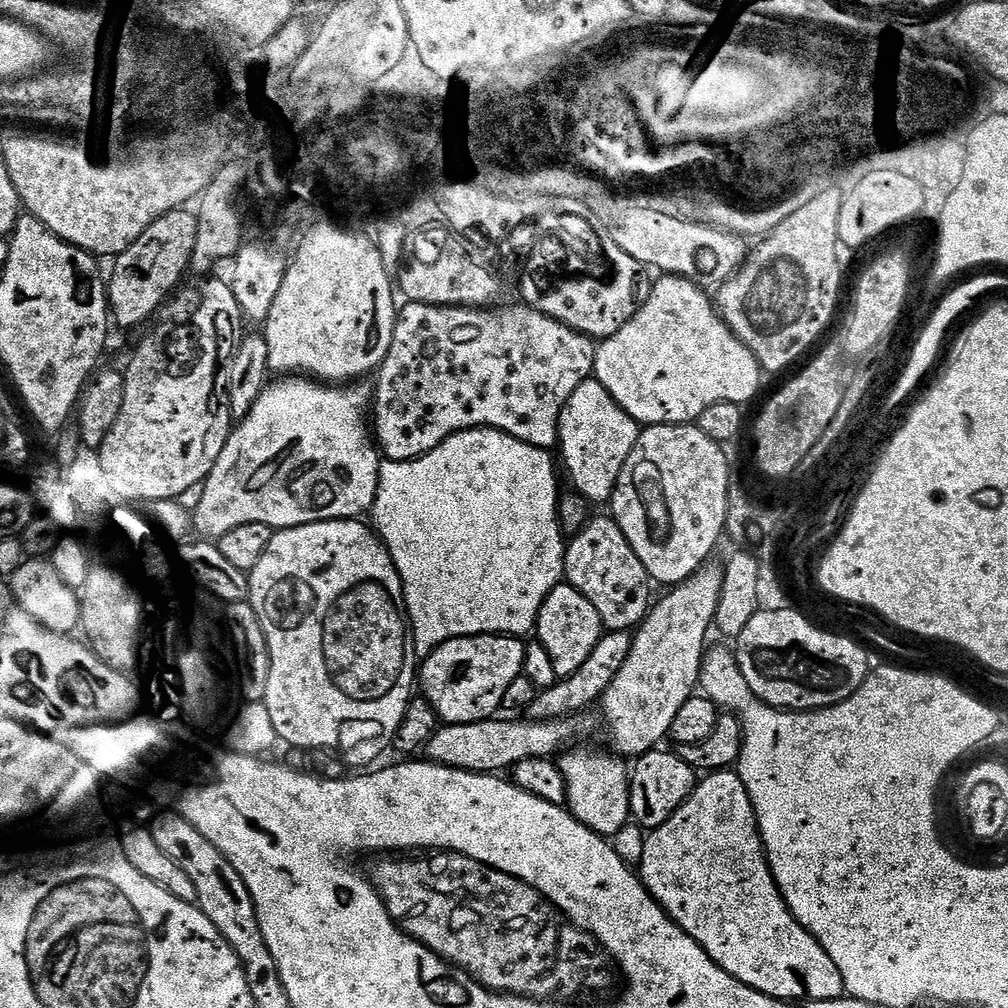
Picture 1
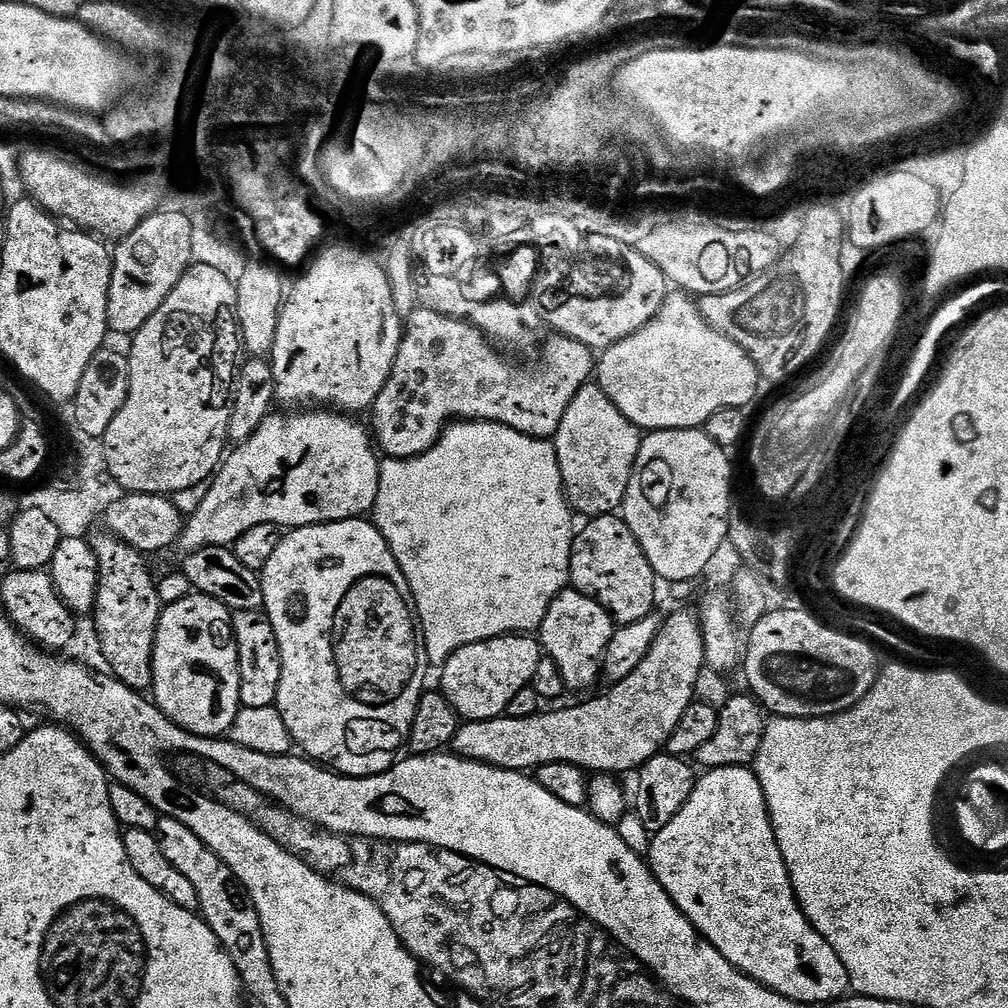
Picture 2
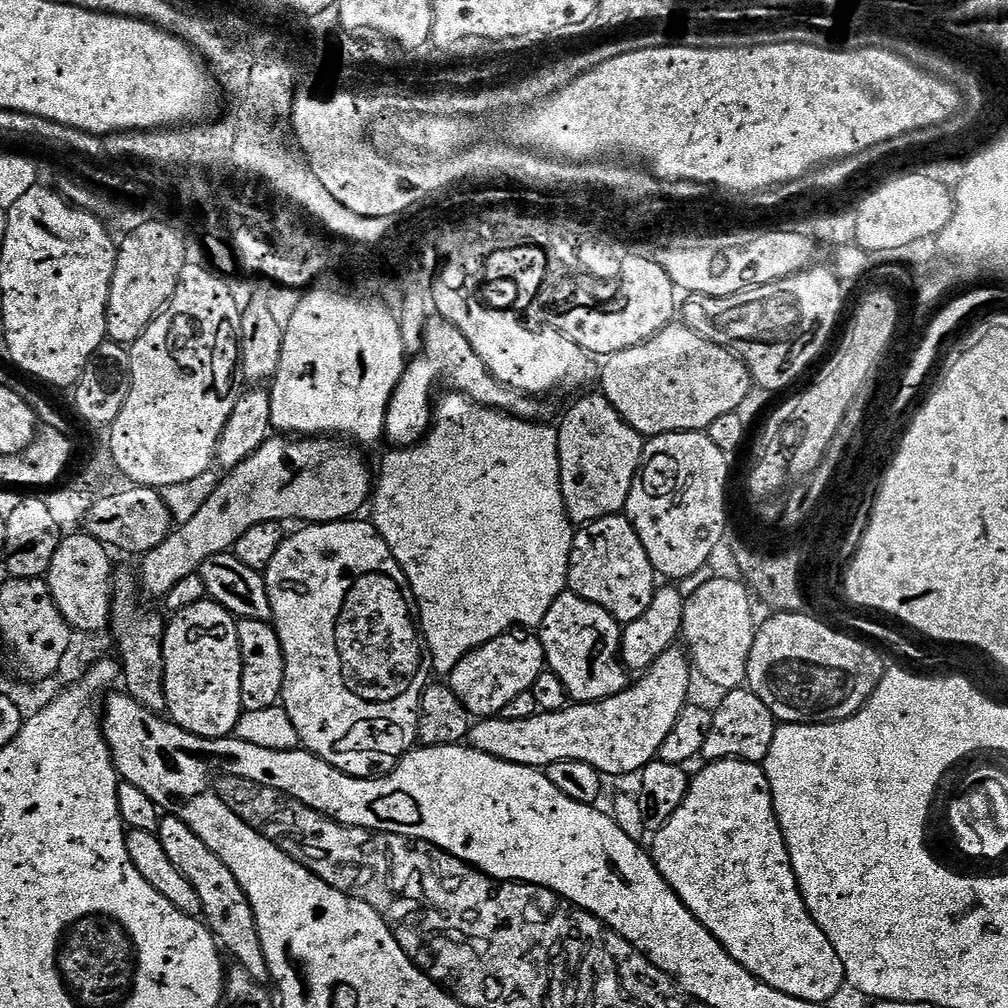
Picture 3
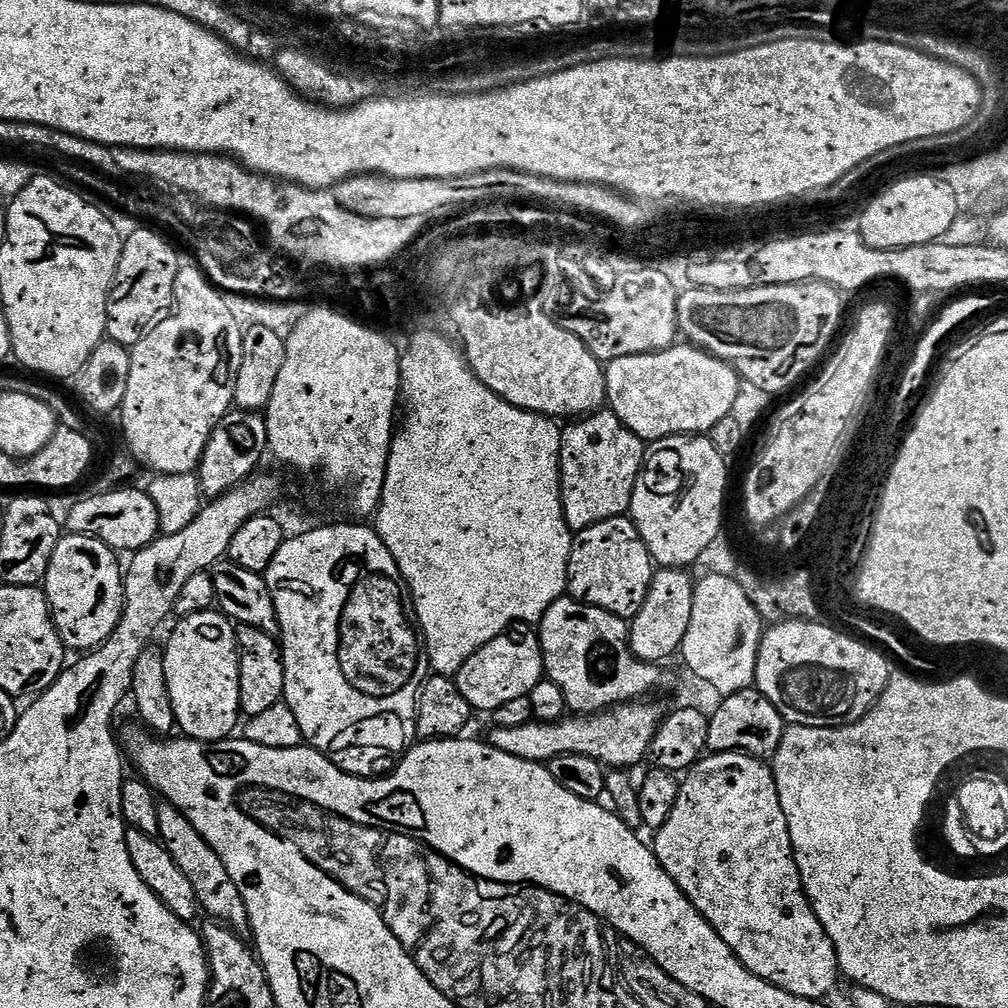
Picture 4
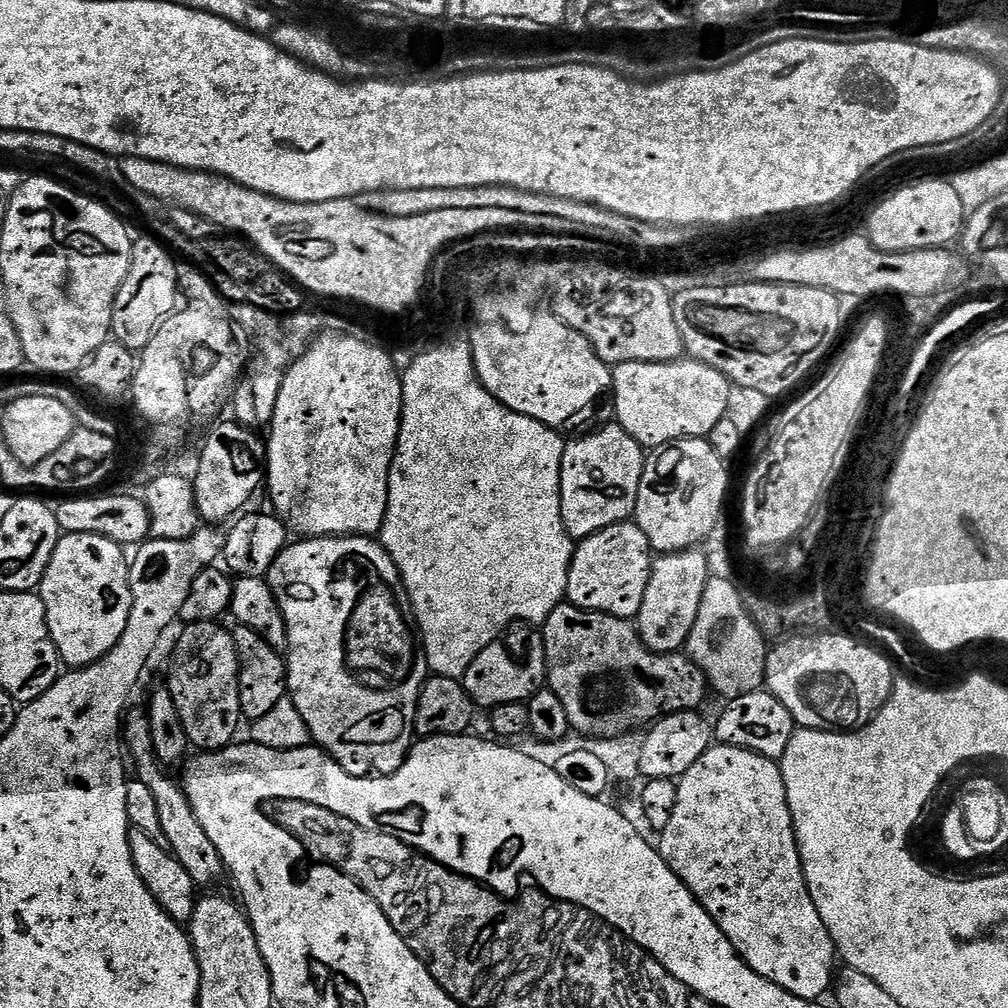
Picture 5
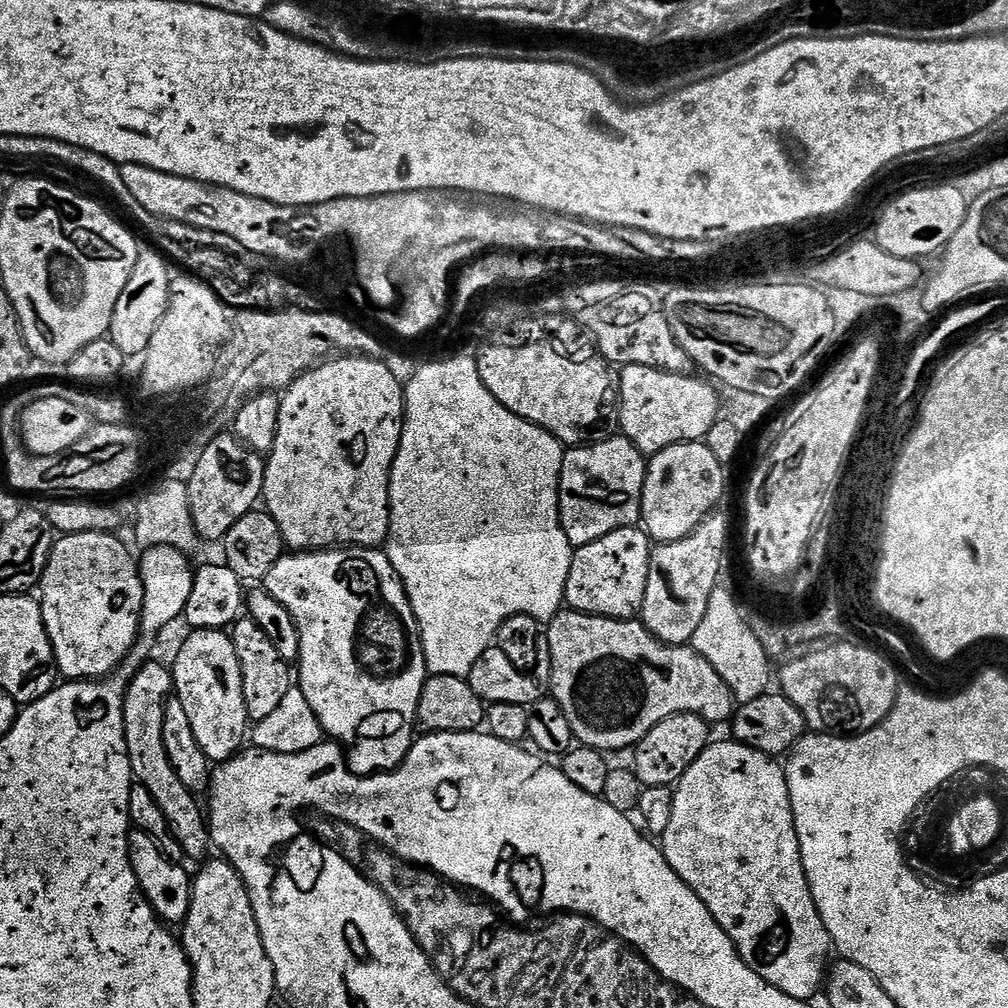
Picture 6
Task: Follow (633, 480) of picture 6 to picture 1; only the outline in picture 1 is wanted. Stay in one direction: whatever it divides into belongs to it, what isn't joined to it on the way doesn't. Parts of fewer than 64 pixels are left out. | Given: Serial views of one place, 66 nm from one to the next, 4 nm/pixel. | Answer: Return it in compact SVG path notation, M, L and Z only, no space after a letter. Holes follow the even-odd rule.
M595 378L584 380L570 394L560 415L560 442L558 452L564 455L568 476L576 486L575 491L593 505L611 501L620 476L630 454L640 440L641 425Z

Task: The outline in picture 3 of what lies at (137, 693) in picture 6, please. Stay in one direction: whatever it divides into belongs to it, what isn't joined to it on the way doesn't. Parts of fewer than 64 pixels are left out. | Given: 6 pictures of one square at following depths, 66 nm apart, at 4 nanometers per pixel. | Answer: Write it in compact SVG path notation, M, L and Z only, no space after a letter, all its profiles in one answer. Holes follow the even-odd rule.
M165 815L160 822L160 828L155 833L162 842L162 850L166 850L166 855L170 857L170 862L174 862L174 867L179 870L190 886L194 886L194 891L198 894L198 899L202 902L202 919L207 924L212 935L216 937L221 949L233 956L235 963L250 978L261 982L269 979L268 963L266 954L262 954L262 938L258 938L258 926L254 922L254 910L242 890L238 886L238 878L230 874L230 866L186 826L177 816Z

